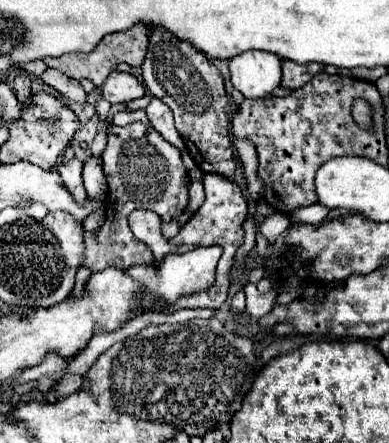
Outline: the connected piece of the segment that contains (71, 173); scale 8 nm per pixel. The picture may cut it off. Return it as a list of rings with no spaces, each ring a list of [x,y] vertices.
[[[70,159],[68,163],[58,167],[58,173],[64,179],[64,185],[72,193],[72,197],[76,197],[76,203],[84,205],[84,201],[88,197],[86,197],[86,191],[82,187],[82,163],[78,159]]]

